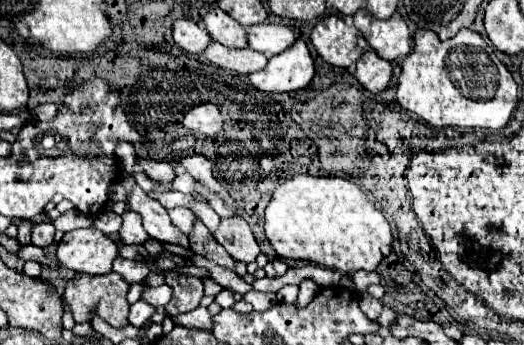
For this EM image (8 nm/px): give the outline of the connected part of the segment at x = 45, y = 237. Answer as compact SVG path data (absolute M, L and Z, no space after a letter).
M51 223L33 225L33 239L31 239L31 243L37 245L37 247L49 247L53 243L53 235L55 235L55 227Z

